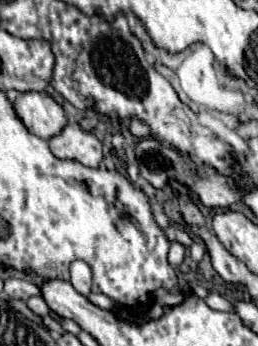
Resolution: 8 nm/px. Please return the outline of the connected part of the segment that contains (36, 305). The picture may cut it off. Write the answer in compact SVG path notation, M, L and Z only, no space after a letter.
M31 296L31 298L27 300L27 306L29 306L35 314L39 314L39 316L45 316L50 313L49 307L41 296Z

